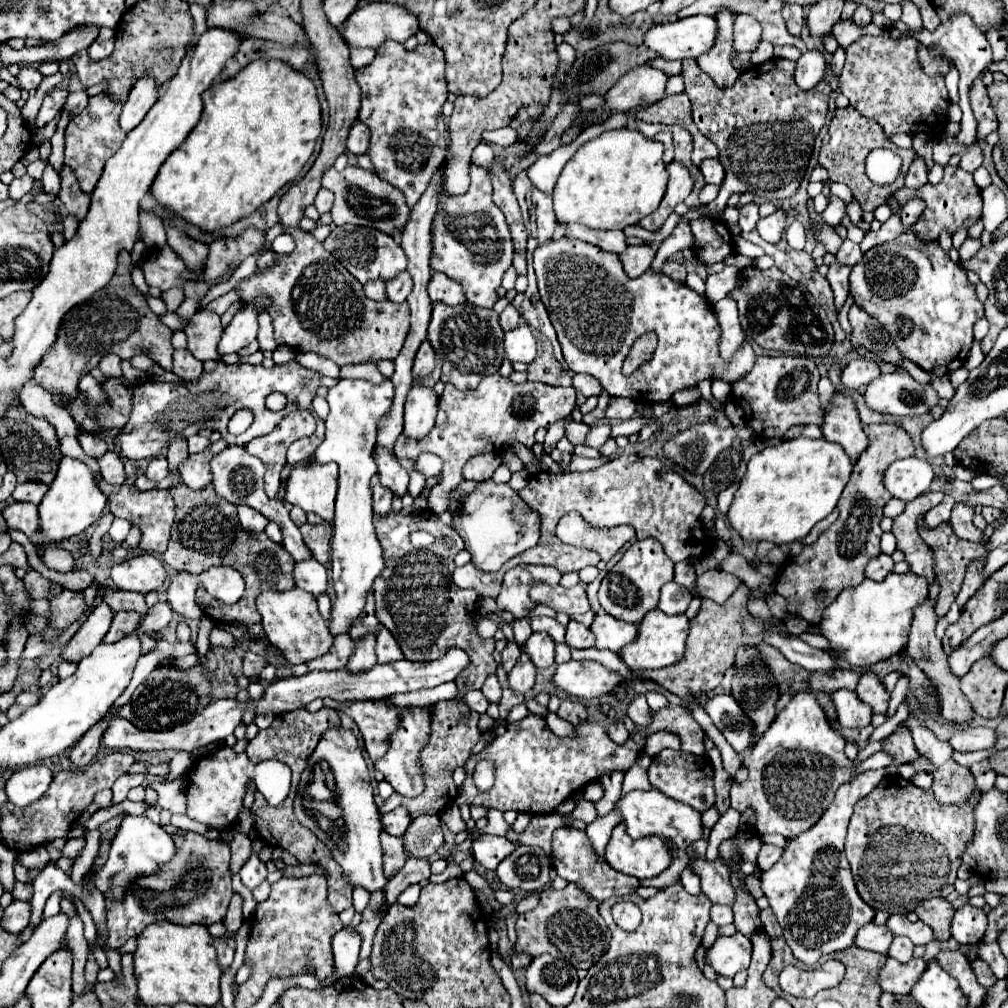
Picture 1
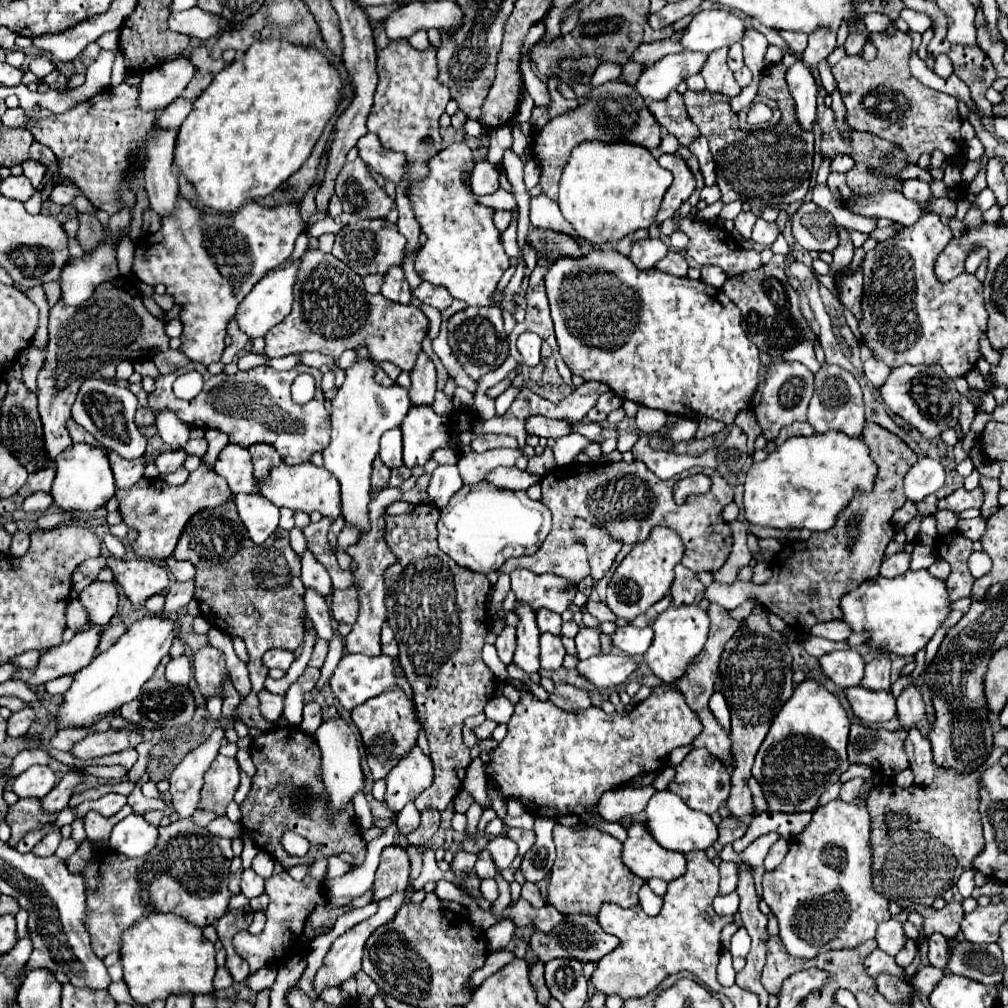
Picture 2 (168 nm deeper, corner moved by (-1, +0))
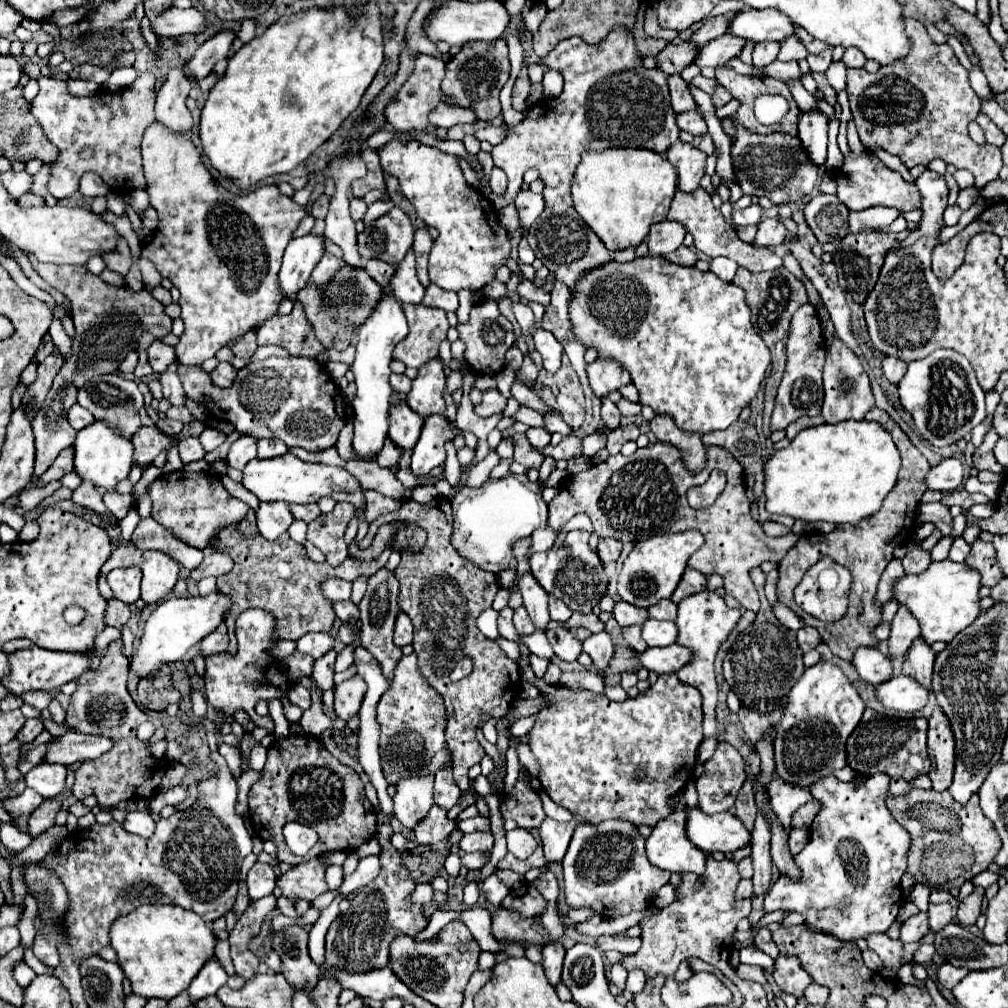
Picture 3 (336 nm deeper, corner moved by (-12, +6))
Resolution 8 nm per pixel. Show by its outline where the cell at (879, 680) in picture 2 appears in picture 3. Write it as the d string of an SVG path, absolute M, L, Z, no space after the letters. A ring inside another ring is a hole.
M900 607L892 619L892 633L888 639L890 657L904 655L916 637L920 637L920 625L916 617L908 611L908 607Z

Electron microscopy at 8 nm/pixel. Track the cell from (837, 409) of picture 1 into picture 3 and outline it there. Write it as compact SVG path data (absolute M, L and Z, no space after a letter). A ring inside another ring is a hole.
M838 337L828 341L826 347L826 365L824 365L824 405L822 417L826 423L840 423L848 419L864 419L864 415L874 407L874 397L870 389L868 375L860 359L848 349Z

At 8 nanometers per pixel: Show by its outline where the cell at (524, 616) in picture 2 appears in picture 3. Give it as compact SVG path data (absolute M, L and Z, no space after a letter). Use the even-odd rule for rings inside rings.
M530 571L520 577L518 589L524 597L524 607L528 609L536 629L544 631L546 623L550 621L550 617L548 617L548 593L544 591L544 587L540 587L540 583L532 577Z

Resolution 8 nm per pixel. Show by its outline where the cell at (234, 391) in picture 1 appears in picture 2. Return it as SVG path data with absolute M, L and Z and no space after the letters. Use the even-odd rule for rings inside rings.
M191 363L183 371L199 371L203 375L203 389L201 393L191 399L183 401L173 395L173 381L179 377L177 373L171 375L159 375L155 379L155 391L149 393L149 407L153 415L159 415L161 411L169 409L173 411L185 425L199 427L199 429L219 429L229 435L229 443L237 443L241 447L251 447L255 443L273 443L277 445L277 451L281 453L283 461L287 465L297 465L309 461L313 451L323 451L329 445L329 431L331 421L329 413L323 405L323 391L321 391L321 371L311 371L307 365L297 365L289 371L275 371L269 365L259 365L249 371L237 371L235 375L211 375L205 365ZM299 373L311 373L317 381L315 399L311 399L307 405L295 405L291 399L291 381Z

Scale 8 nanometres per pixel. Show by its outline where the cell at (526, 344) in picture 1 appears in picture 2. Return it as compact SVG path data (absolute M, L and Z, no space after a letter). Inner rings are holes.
M521 333L517 339L517 349L523 357L523 363L529 367L535 367L539 363L539 351L541 351L541 337L535 333Z

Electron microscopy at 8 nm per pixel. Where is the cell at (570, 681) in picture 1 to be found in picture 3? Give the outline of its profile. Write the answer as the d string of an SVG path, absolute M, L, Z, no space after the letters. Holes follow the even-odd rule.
M670 645L660 649L648 649L642 655L636 655L642 667L654 671L654 673L676 673L684 665L692 661L692 651L682 645Z

